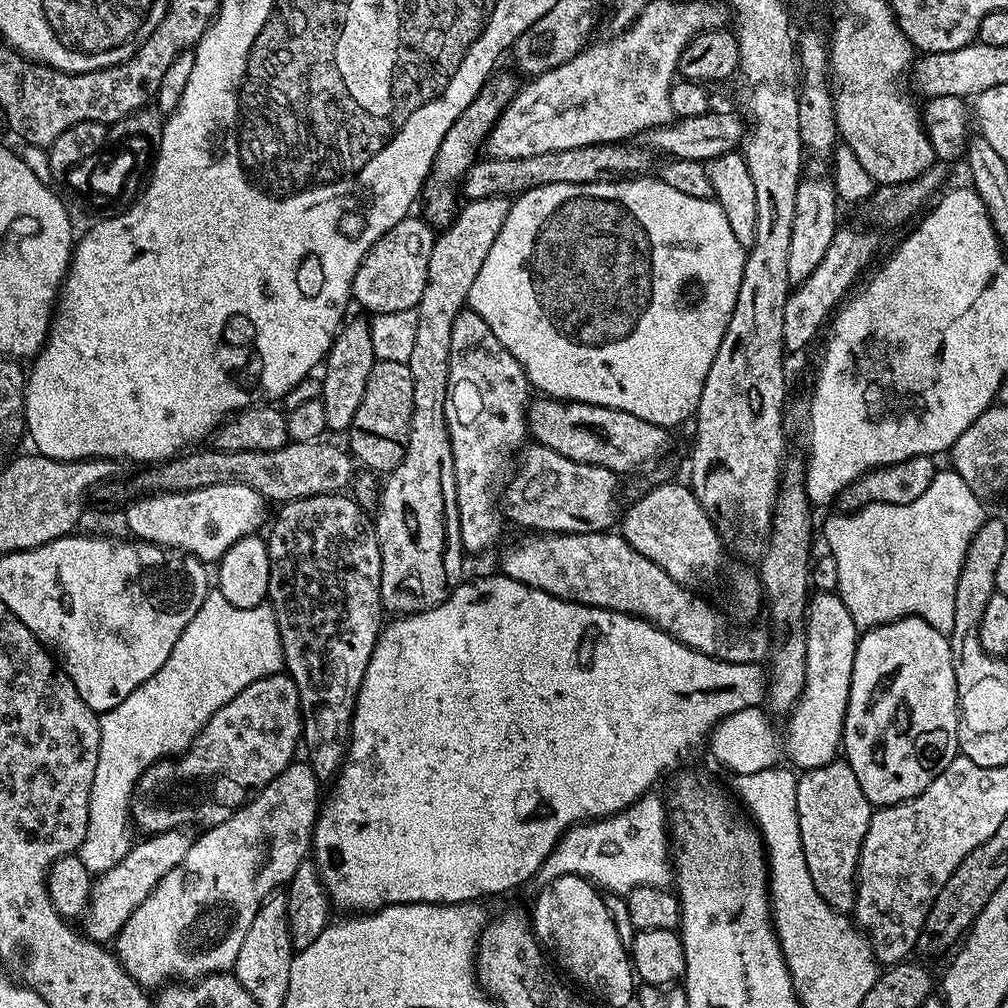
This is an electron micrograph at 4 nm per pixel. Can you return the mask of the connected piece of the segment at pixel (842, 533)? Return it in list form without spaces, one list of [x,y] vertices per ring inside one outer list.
[[[955,470],[947,471],[937,471],[934,482],[930,482],[930,490],[926,490],[926,494],[922,494],[922,498],[914,498],[914,502],[906,502],[905,504],[867,504],[865,508],[857,508],[855,511],[840,510],[837,516],[825,518],[824,540],[828,543],[826,552],[827,555],[834,558],[834,562],[838,565],[836,592],[842,598],[846,610],[850,610],[850,618],[854,618],[854,626],[857,630],[877,628],[879,624],[889,624],[907,616],[922,618],[926,622],[930,622],[930,626],[934,626],[934,630],[945,634],[950,634],[954,630],[954,594],[958,586],[959,575],[962,574],[962,566],[966,562],[970,542],[974,538],[974,534],[978,534],[978,530],[984,525],[986,513],[984,513],[985,501],[976,496],[974,490],[970,490],[970,486],[966,486],[966,482]]]

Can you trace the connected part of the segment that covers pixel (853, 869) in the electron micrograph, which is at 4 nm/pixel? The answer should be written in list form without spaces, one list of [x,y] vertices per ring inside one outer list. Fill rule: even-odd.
[[[837,758],[828,765],[805,771],[796,782],[798,798],[798,826],[802,834],[802,854],[806,854],[806,867],[810,870],[810,878],[814,881],[814,890],[826,898],[826,902],[841,914],[848,914],[856,906],[856,885],[860,870],[860,851],[866,838],[866,830],[870,826],[870,818],[874,805],[862,794],[862,786],[858,786],[858,777],[848,764],[847,759]]]

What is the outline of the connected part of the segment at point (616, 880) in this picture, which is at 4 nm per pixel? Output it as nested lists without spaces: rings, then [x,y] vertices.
[[[645,798],[613,816],[573,824],[550,849],[546,862],[536,871],[535,883],[543,886],[554,882],[554,878],[580,876],[608,894],[626,894],[645,886],[667,889],[674,880],[674,864],[670,859],[670,812],[663,803],[660,804],[655,804],[652,798]]]

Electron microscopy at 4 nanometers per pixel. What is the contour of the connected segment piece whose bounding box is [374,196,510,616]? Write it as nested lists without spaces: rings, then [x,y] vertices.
[[[495,196],[485,200],[469,200],[457,211],[452,225],[443,229],[437,235],[434,242],[434,250],[430,250],[430,270],[426,274],[426,290],[422,290],[422,298],[414,309],[414,327],[410,332],[410,347],[408,350],[408,369],[414,377],[414,414],[410,414],[410,438],[406,446],[406,454],[402,462],[394,471],[387,473],[386,479],[378,492],[378,507],[376,516],[374,512],[374,527],[378,546],[380,547],[380,557],[382,558],[382,578],[380,579],[380,607],[385,613],[396,612],[400,616],[411,616],[414,612],[425,612],[431,608],[437,608],[442,602],[448,600],[448,595],[455,590],[465,579],[464,559],[466,553],[462,546],[460,537],[460,519],[458,518],[458,502],[456,501],[456,479],[454,478],[454,454],[450,448],[450,430],[446,422],[446,398],[448,397],[448,379],[450,378],[450,334],[454,331],[454,318],[466,307],[470,286],[474,286],[474,278],[478,278],[478,270],[482,270],[482,262],[486,262],[486,254],[490,254],[490,246],[494,246],[494,238],[498,238],[498,230],[502,230],[502,222],[506,222],[506,214],[510,207],[509,197]]]

